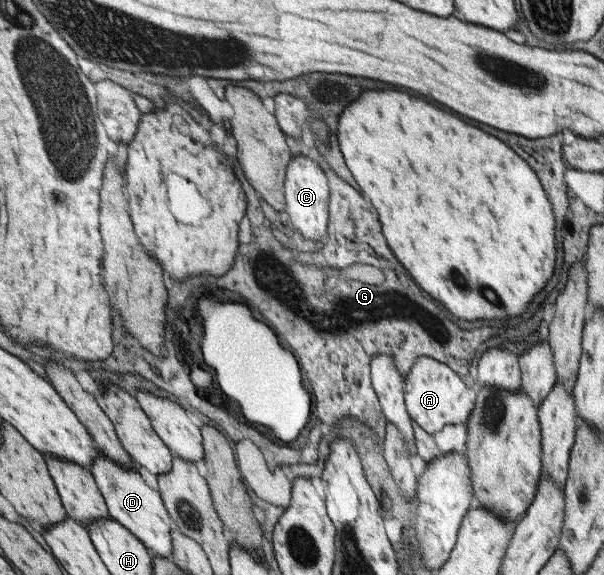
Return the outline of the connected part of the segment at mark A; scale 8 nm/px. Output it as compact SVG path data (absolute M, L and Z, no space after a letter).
M428 357L418 358L404 377L405 407L409 417L427 434L438 433L442 428L468 420L474 406L474 390L466 388L458 373L448 365Z

